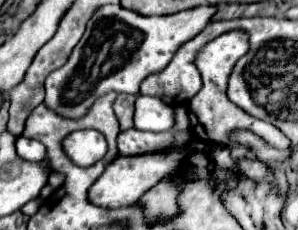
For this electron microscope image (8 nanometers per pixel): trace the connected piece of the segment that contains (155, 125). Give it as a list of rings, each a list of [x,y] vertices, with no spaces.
[[[138,96],[134,112],[134,128],[162,132],[174,128],[174,108],[160,102],[160,98]]]

